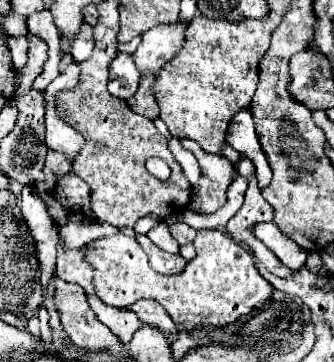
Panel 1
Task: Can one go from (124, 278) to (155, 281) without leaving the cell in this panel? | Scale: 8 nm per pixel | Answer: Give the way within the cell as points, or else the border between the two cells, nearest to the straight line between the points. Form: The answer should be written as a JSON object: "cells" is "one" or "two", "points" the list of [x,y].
{"cells":"one","points":[[139,279]]}

